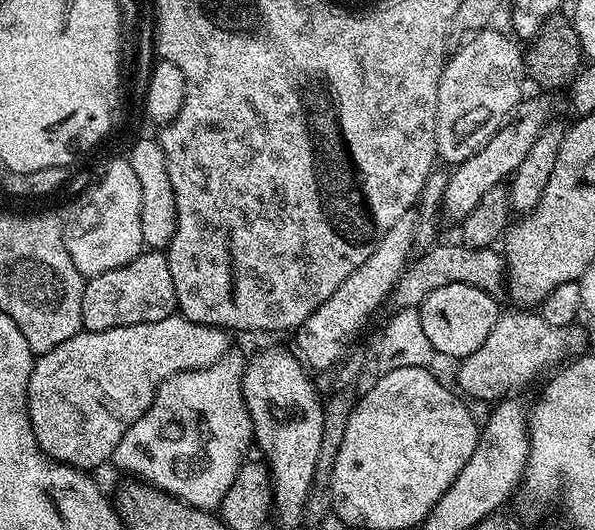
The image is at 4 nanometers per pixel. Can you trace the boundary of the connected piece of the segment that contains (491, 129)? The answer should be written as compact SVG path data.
M493 30L470 35L445 61L439 81L435 137L438 156L449 165L461 163L471 157L471 153L479 153L509 120L523 98L521 82L526 82L527 72L522 48L517 48L516 38Z

